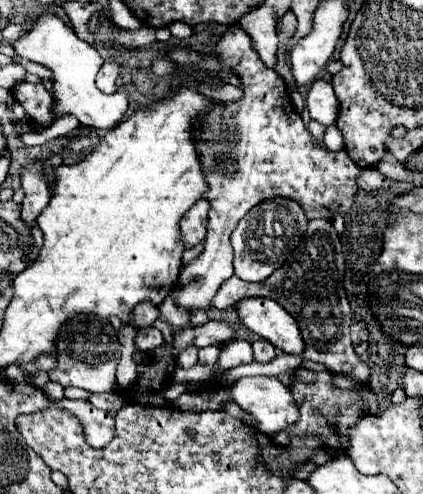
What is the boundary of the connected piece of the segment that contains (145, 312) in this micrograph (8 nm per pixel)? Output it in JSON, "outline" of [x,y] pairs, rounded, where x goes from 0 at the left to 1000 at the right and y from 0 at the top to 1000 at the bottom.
{"outline":[[[350,611],[322,615],[317,621],[317,640],[307,644],[307,656],[322,656],[322,664],[350,664],[359,660],[359,652],[378,640],[369,619],[355,619]]]}

